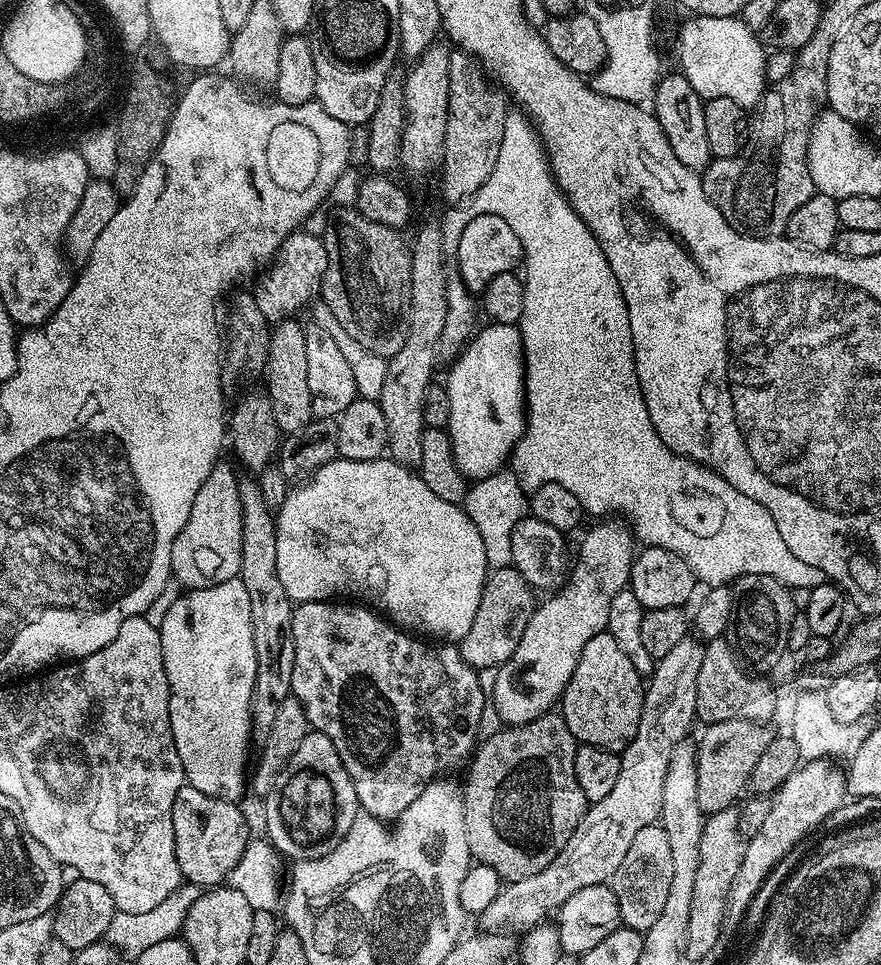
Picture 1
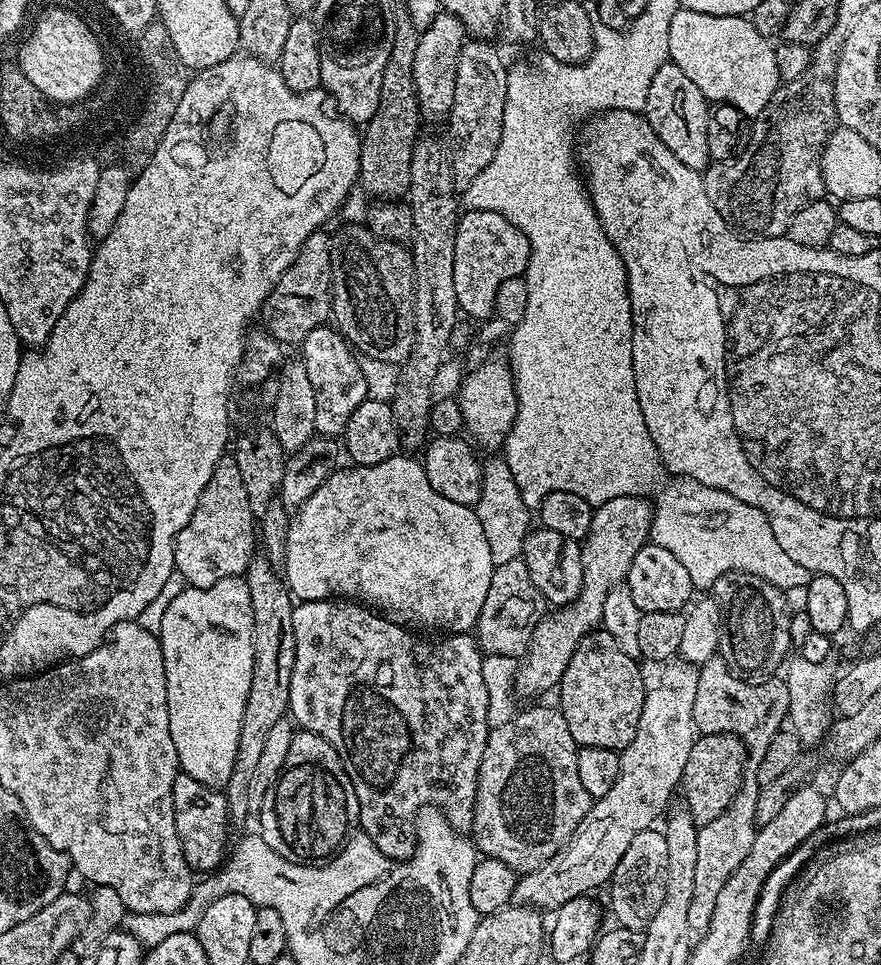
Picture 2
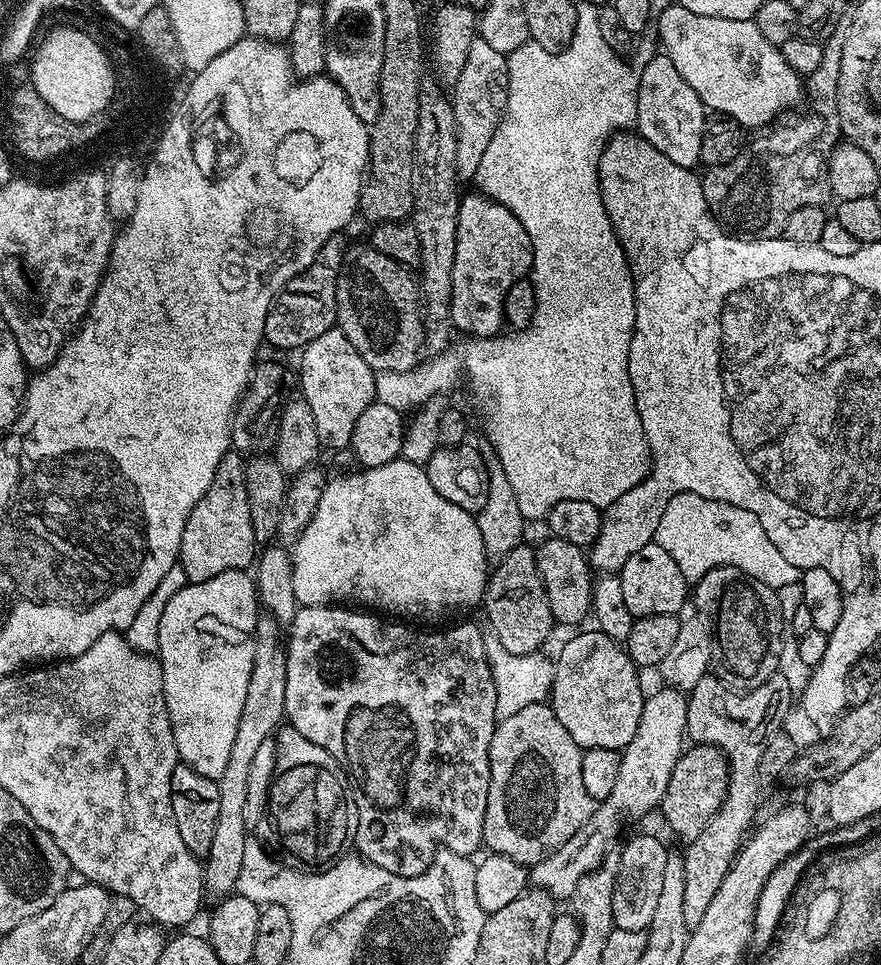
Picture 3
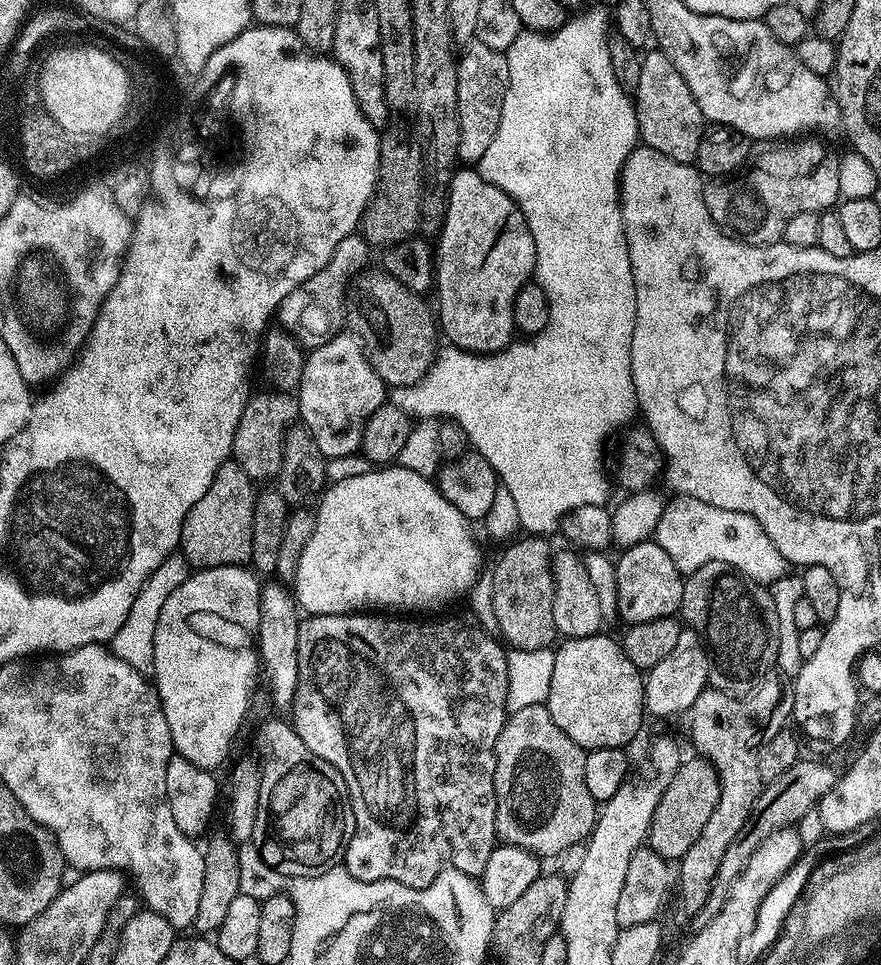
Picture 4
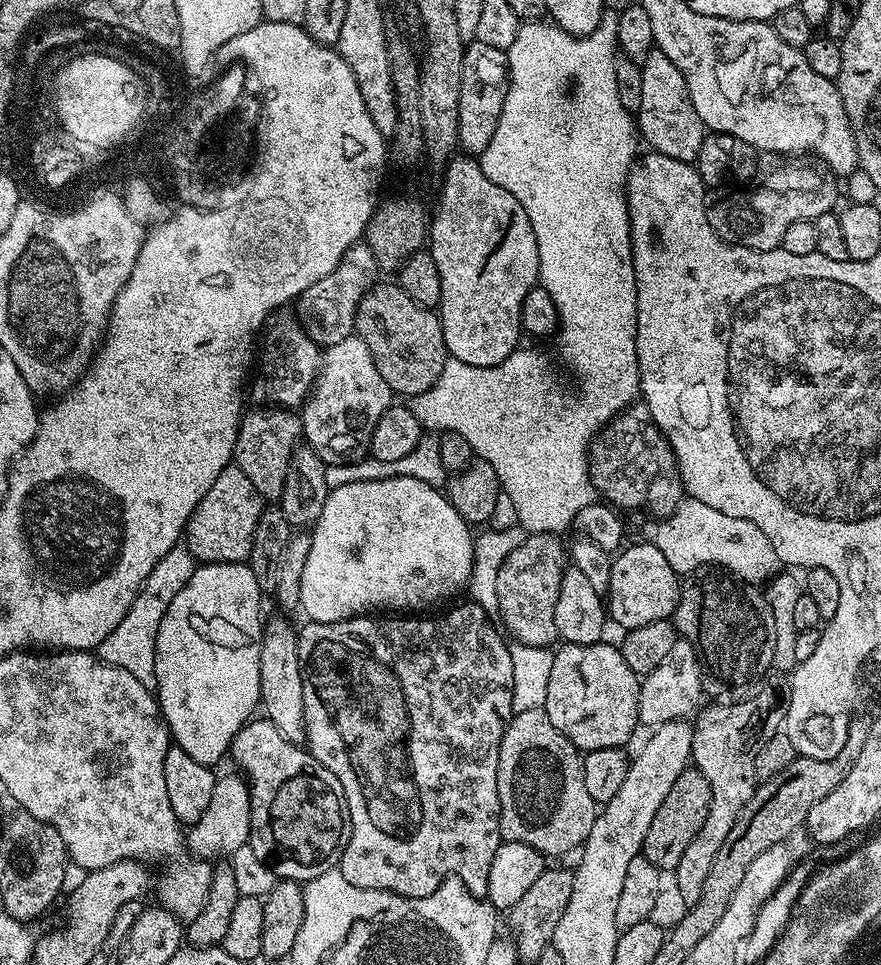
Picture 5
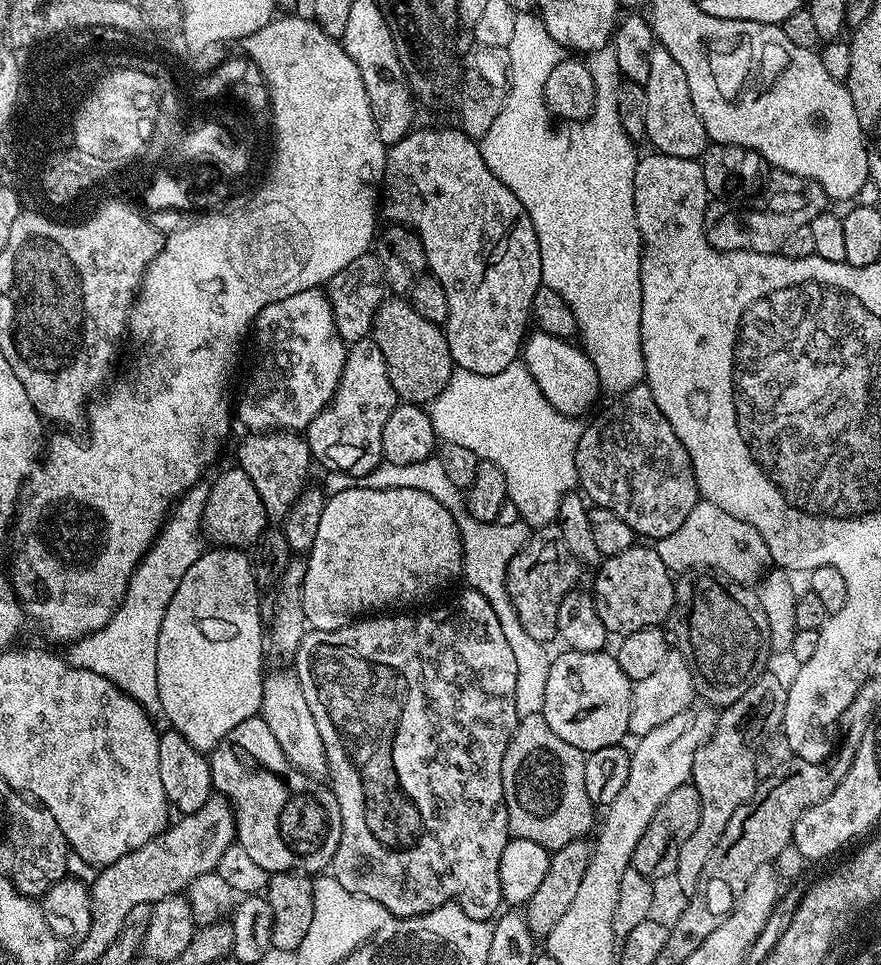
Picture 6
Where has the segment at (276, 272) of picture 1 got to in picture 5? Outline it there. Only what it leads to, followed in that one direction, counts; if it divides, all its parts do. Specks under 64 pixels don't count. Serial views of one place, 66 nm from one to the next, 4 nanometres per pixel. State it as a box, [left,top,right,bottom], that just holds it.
[298,242,378,345]

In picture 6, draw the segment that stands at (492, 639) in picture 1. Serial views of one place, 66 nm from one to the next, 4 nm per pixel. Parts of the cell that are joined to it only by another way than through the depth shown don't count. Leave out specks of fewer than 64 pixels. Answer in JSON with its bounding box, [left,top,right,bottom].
[505,523,580,642]

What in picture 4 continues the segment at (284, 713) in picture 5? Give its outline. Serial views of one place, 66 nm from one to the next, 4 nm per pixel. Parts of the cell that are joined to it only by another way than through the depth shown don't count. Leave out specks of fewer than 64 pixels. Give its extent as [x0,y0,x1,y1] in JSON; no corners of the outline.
[256,579,302,709]

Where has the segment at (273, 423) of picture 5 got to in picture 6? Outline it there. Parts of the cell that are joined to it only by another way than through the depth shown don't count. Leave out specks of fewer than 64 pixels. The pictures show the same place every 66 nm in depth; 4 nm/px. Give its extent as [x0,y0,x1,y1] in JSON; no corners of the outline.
[235,430,314,522]

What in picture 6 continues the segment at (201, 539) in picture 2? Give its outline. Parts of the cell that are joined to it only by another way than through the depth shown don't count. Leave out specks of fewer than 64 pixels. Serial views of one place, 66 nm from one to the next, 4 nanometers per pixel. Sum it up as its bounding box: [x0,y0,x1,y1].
[202,466,270,549]

